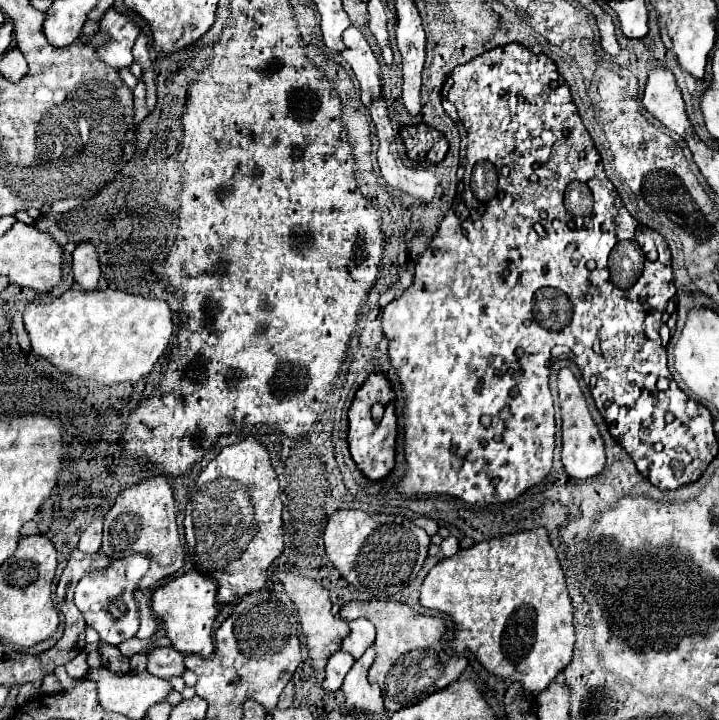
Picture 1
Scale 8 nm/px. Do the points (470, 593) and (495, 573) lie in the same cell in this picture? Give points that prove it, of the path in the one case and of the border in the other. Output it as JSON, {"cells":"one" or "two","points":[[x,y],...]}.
{"cells":"one","points":[[483,584]]}

